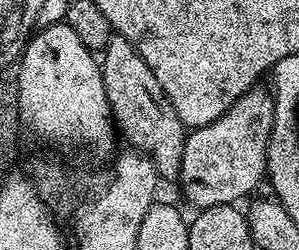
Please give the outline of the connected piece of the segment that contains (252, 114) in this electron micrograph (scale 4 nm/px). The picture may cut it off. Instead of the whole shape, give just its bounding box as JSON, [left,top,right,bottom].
[177,86,275,210]

